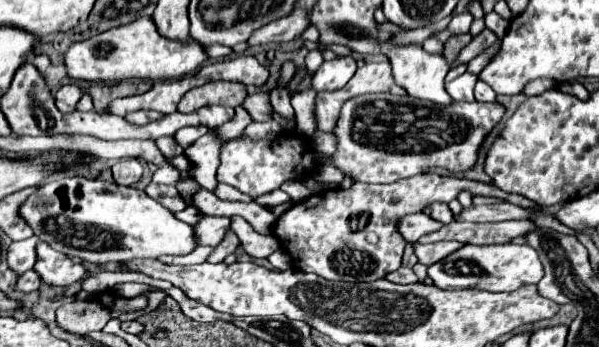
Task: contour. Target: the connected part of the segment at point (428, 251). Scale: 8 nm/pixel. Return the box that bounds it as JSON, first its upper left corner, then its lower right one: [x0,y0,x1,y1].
[413,242,461,266]

